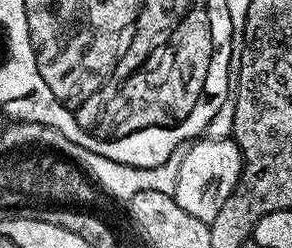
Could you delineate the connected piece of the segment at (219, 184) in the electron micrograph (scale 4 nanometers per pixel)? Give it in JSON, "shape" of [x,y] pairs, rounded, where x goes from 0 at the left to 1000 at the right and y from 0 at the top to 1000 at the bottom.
{"shape":[[[675,560],[634,609],[623,669],[610,681],[610,750],[599,786],[610,831],[623,831],[623,847],[637,847],[637,863],[654,863],[661,879],[726,903],[733,875],[747,867],[747,847],[760,847],[774,798],[788,798],[829,681],[836,681],[836,641],[805,565]]]}

